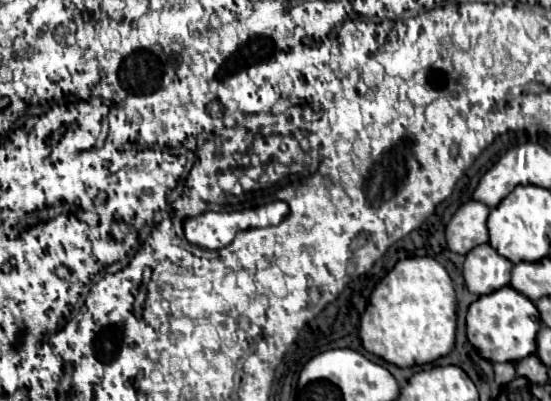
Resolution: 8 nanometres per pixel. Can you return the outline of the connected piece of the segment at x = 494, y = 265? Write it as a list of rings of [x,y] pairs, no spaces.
[[[489,243],[477,245],[467,253],[463,265],[465,285],[475,295],[487,295],[509,285],[513,263],[499,255]]]

